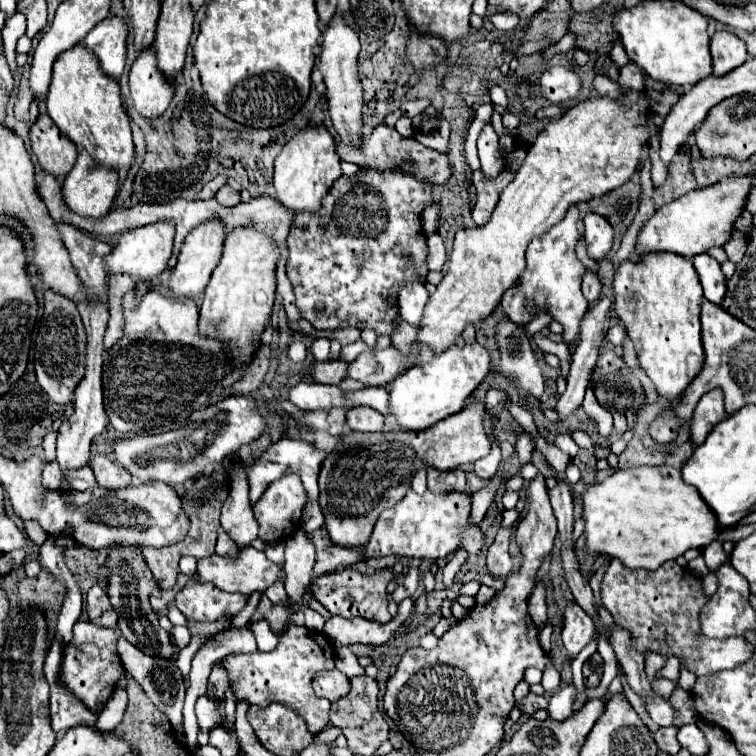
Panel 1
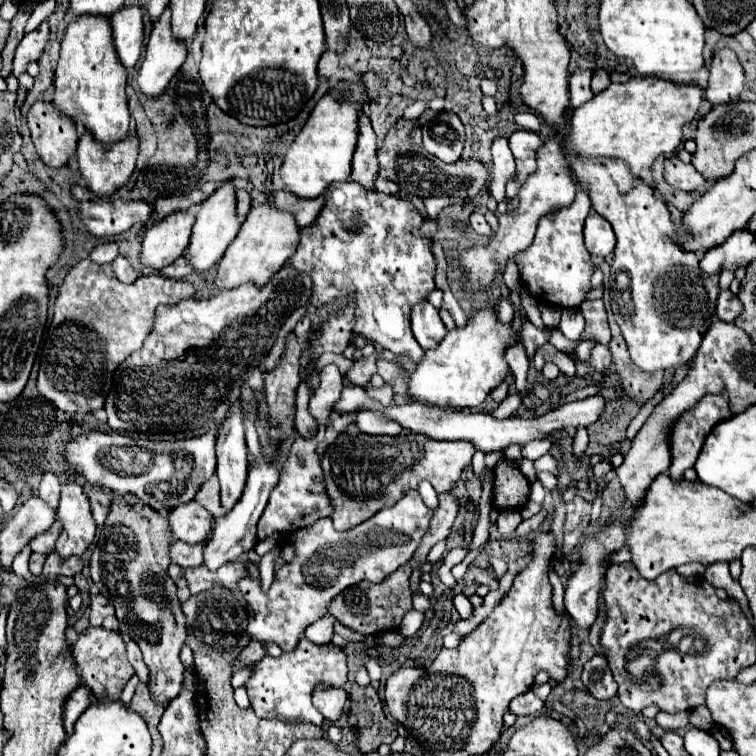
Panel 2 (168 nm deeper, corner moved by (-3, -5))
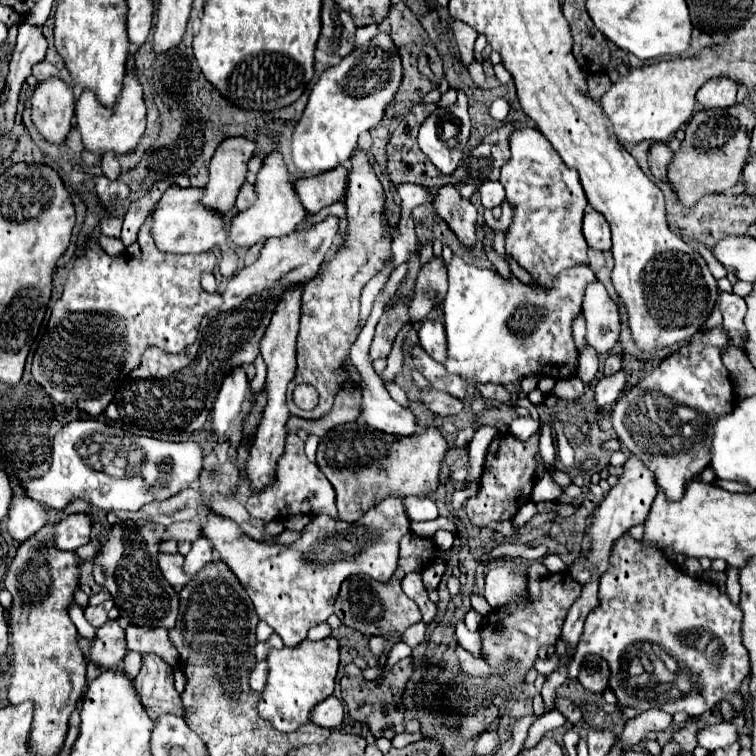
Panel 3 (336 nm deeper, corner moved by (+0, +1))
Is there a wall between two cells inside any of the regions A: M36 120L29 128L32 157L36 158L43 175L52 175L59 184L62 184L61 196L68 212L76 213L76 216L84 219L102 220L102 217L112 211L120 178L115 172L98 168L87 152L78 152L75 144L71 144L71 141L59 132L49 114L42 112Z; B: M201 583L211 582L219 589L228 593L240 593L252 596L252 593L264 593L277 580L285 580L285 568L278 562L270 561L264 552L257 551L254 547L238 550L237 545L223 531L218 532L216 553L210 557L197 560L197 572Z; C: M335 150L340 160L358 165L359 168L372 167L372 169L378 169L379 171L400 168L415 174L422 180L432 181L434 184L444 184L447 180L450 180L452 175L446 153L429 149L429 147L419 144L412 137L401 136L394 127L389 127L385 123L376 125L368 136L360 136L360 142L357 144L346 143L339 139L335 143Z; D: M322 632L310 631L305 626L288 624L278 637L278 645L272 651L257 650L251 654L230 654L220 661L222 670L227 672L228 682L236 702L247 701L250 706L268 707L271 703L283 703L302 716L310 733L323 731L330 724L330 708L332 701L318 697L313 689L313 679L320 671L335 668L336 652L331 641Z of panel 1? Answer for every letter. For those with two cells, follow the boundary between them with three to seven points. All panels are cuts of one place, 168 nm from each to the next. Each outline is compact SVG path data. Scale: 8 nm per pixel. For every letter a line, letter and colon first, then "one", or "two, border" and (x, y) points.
A: two, border (79, 152), (71, 168), (62, 183)
B: two, border (238, 550), (234, 557), (218, 554), (216, 551)
C: one
D: one

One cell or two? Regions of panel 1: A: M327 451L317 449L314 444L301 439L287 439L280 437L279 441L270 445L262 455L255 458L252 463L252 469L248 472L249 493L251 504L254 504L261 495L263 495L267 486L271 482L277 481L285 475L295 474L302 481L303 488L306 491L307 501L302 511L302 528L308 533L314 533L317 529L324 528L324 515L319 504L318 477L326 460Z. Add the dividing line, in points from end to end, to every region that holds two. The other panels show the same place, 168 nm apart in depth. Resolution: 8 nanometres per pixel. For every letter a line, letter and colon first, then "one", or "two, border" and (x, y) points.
A: one

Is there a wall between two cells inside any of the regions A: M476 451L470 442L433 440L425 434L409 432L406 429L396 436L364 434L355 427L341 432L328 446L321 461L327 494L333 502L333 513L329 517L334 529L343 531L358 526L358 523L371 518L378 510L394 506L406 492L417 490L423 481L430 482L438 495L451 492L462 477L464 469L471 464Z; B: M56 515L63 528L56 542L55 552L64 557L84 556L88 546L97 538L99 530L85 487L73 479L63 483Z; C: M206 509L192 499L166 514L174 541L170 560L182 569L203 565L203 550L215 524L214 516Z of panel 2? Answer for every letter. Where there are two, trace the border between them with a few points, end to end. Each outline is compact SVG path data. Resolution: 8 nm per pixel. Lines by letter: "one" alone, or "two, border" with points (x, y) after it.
A: one
B: one
C: two, border (174, 542), (190, 543), (206, 542)

